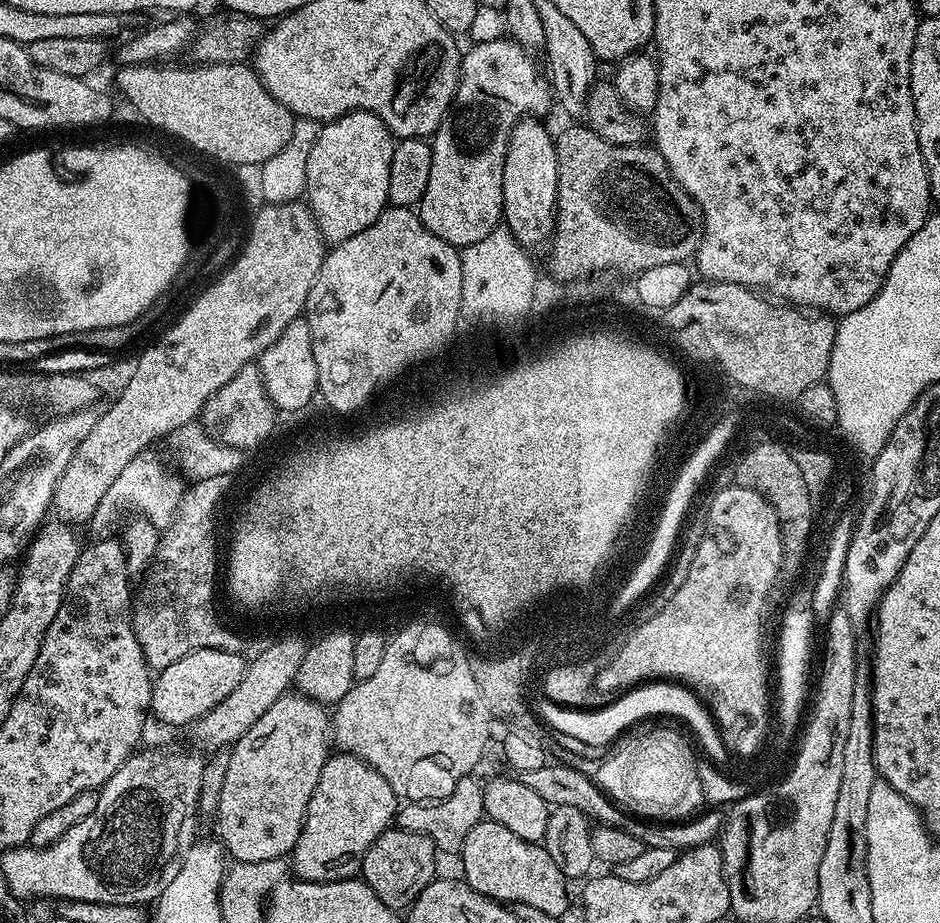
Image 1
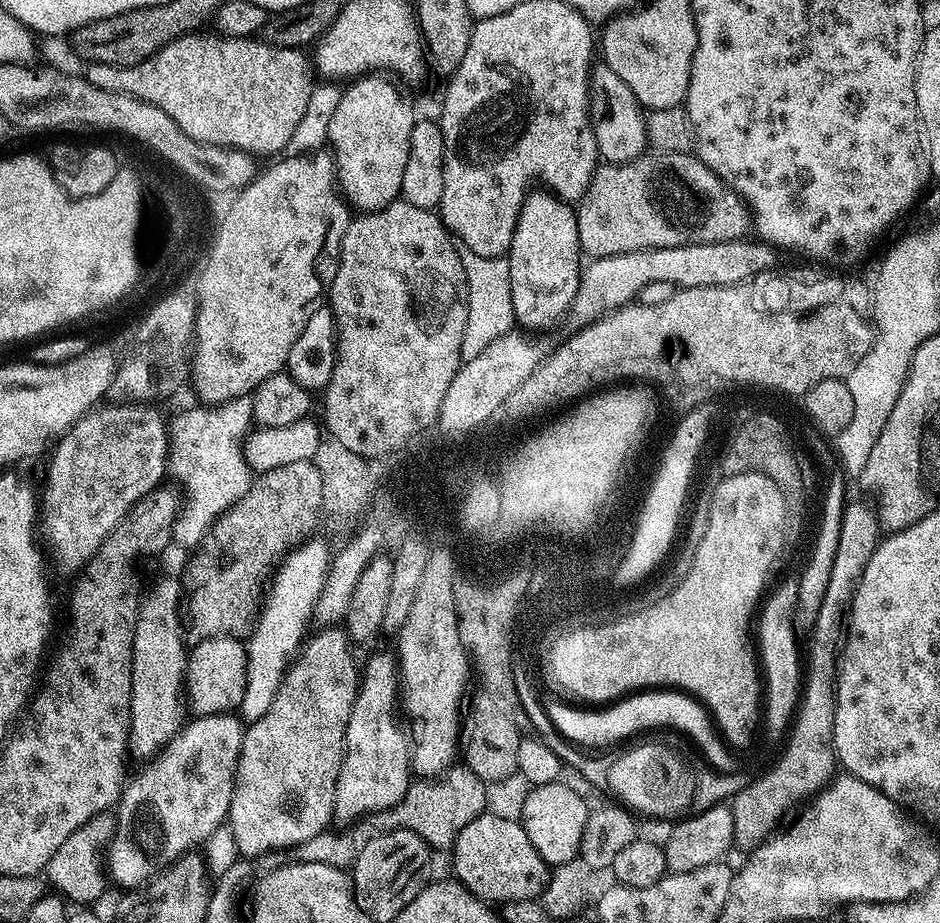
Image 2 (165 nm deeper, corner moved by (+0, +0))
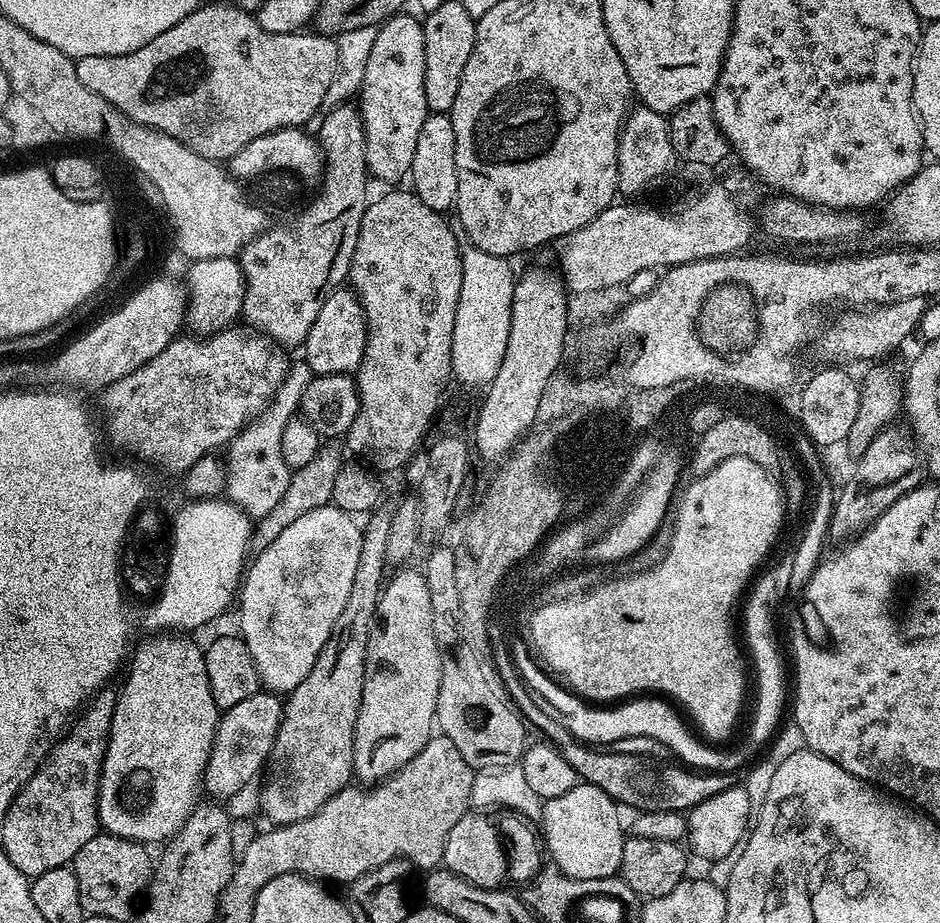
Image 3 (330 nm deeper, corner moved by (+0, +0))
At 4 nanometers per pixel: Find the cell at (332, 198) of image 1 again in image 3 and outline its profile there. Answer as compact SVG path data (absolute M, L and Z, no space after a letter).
M397 14L379 25L370 59L366 61L364 87L358 93L360 117L364 123L366 138L366 163L369 173L380 180L400 180L409 175L414 162L414 149L418 147L418 130L430 115L424 89L426 74L426 50L424 49L424 25L412 16Z

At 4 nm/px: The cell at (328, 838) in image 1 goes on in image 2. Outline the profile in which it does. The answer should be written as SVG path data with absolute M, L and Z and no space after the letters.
M372 656L368 665L363 665L362 675L358 680L356 697L354 698L354 710L350 710L350 722L346 726L346 738L344 739L344 757L342 758L342 770L338 774L338 786L336 787L336 801L332 811L332 819L338 825L348 824L367 812L387 813L406 794L410 783L410 746L406 736L400 733L396 720L392 717L392 711L398 708L398 664L395 659L388 656Z

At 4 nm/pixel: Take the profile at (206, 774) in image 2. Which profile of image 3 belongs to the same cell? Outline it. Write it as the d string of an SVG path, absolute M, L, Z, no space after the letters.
M261 690L255 692L250 698L238 702L238 706L227 709L220 717L220 724L216 728L216 737L212 743L212 753L208 759L208 765L204 771L202 781L203 791L209 792L209 797L220 798L216 796L236 796L252 779L259 777L263 773L268 756L272 753L274 738L278 734L278 726L284 717L284 706L281 697L277 693Z

